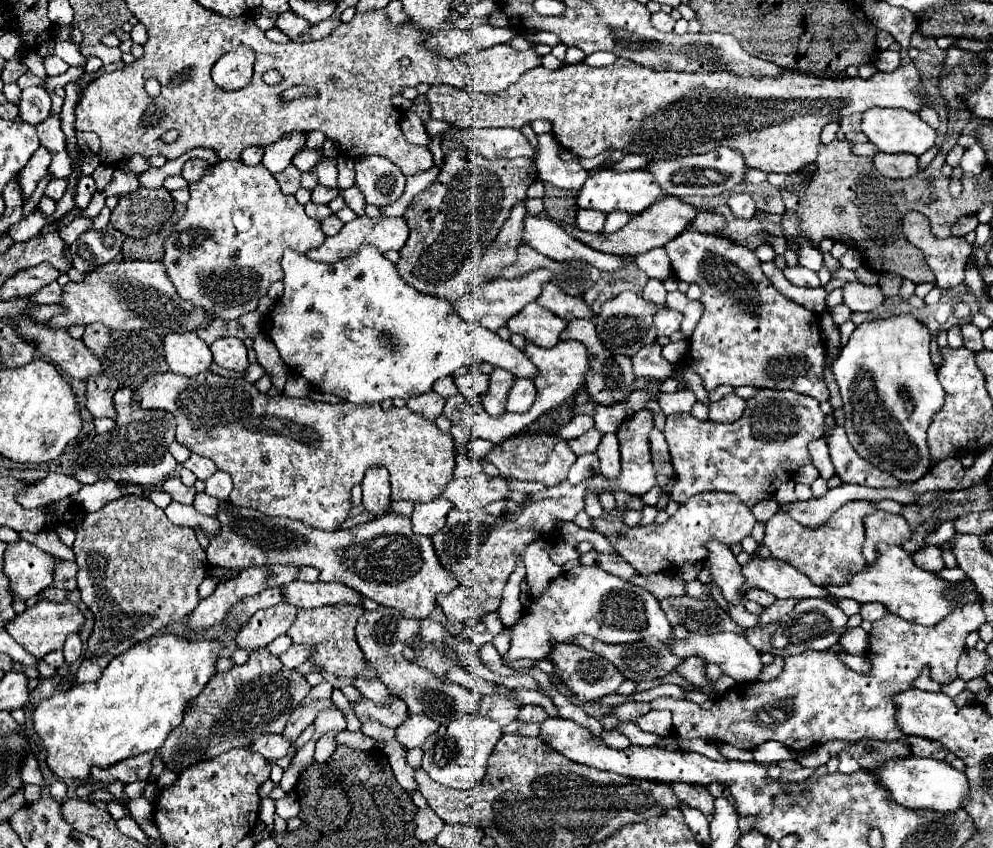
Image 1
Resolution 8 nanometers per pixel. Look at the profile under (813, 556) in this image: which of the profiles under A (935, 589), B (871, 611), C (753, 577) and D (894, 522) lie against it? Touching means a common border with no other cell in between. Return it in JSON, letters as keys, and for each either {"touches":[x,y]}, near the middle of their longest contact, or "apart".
{"A":{"touches":[847,577]},"B":"apart","C":{"touches":[798,569]},"D":{"touches":[864,535]}}

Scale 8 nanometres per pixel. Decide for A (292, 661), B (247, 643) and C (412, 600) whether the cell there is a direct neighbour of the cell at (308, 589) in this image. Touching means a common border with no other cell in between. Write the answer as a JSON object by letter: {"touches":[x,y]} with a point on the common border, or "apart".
{"A":"apart","B":{"touches":[292,605]},"C":{"touches":[344,585]}}

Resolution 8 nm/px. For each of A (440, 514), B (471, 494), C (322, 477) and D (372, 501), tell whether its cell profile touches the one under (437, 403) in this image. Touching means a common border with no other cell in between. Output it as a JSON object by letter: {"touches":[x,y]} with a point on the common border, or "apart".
{"A":"apart","B":"apart","C":{"touches":[420,413]},"D":"apart"}

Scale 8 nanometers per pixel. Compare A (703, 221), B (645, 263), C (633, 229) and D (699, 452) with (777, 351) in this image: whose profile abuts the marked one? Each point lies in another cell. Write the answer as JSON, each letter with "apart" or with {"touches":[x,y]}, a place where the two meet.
{"A":{"touches":[700,231]},"B":{"touches":[668,259]},"C":{"touches":[676,237]},"D":{"touches":[792,391]}}

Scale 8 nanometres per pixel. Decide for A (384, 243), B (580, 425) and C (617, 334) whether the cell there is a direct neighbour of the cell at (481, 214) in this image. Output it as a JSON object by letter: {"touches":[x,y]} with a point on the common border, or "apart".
{"A":{"touches":[408,234]},"B":"apart","C":"apart"}

